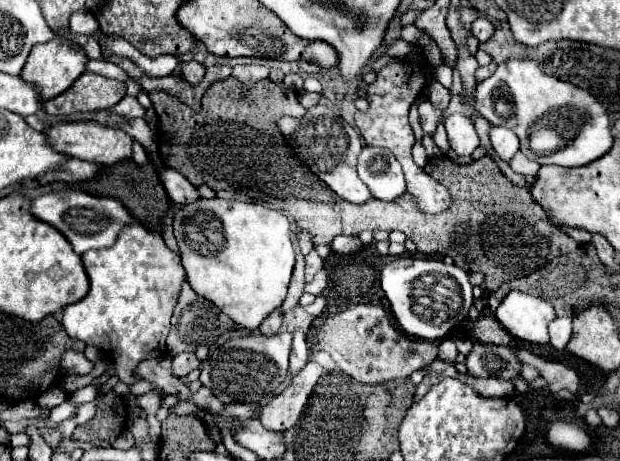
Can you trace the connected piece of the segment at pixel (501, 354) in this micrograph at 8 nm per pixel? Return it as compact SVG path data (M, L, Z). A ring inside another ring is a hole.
M474 343L472 351L466 357L466 367L472 377L496 377L504 381L514 381L522 377L514 347L498 347L498 345L482 345Z

